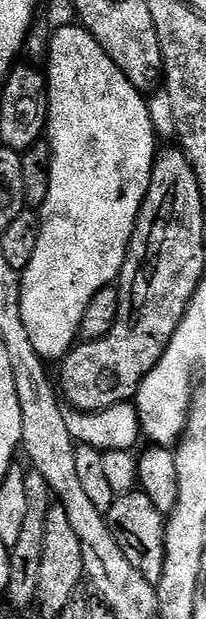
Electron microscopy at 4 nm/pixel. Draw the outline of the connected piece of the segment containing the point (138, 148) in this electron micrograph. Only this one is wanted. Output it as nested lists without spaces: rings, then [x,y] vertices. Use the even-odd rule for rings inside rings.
[[[81,24],[73,25],[59,25],[53,31],[49,62],[44,67],[46,87],[50,97],[50,121],[48,123],[50,183],[48,184],[48,200],[40,207],[40,240],[36,240],[36,253],[32,256],[28,268],[21,271],[22,303],[20,312],[24,316],[24,329],[28,332],[28,340],[32,340],[32,348],[36,348],[36,352],[43,360],[51,360],[50,358],[61,360],[70,353],[78,338],[80,320],[84,318],[84,308],[88,308],[88,300],[92,300],[92,296],[96,296],[96,292],[100,292],[100,288],[117,283],[122,272],[122,265],[126,262],[126,253],[134,235],[134,225],[138,219],[138,213],[150,187],[150,177],[154,171],[156,157],[156,149],[154,150],[156,131],[143,91],[136,89],[128,80],[128,76],[124,76],[124,72],[120,72],[120,68],[116,68],[116,64],[112,64],[108,52],[104,52],[104,48],[100,48],[98,41]]]

